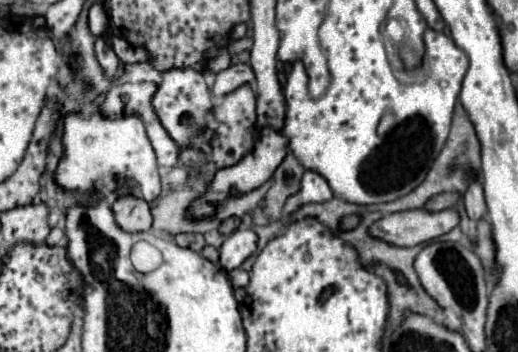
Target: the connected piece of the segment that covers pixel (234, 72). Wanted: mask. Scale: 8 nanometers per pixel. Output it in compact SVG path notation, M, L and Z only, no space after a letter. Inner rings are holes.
M236 63L236 65L230 65L226 71L220 71L216 75L212 93L214 95L228 95L246 83L254 85L254 71L250 65Z

